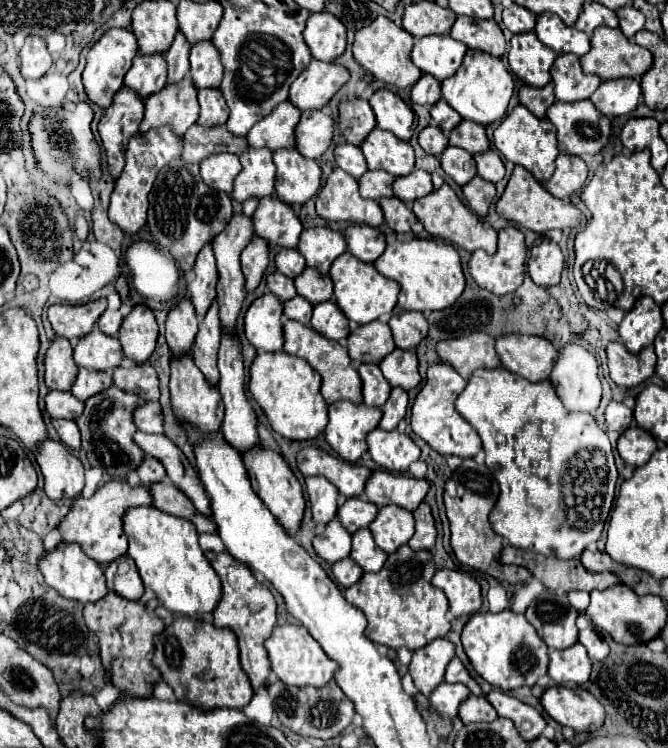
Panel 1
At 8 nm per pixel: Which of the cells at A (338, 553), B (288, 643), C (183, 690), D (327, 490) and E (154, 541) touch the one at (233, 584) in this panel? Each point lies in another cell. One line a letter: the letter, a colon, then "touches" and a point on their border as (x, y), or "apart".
A: apart
B: touches (267, 653)
C: touches (238, 653)
D: apart
E: touches (217, 577)

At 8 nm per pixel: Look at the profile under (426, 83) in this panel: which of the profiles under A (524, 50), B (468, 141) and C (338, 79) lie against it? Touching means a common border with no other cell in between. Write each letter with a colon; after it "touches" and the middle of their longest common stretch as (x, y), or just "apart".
A: apart
B: apart
C: apart

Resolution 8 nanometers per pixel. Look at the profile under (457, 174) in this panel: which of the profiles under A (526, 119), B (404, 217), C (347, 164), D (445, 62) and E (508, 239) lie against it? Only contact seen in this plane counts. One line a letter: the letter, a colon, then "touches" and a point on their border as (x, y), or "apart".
A: apart
B: apart
C: apart
D: apart
E: apart

